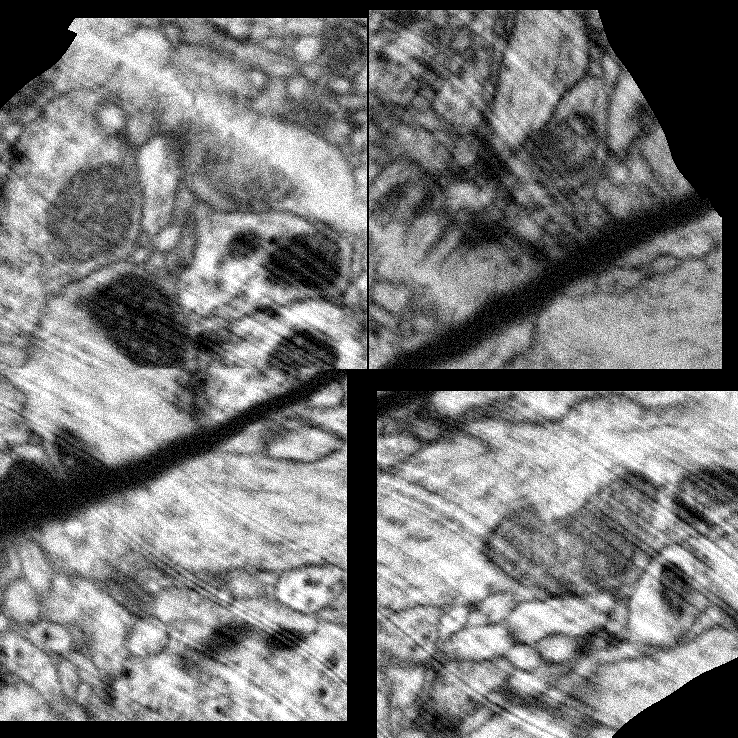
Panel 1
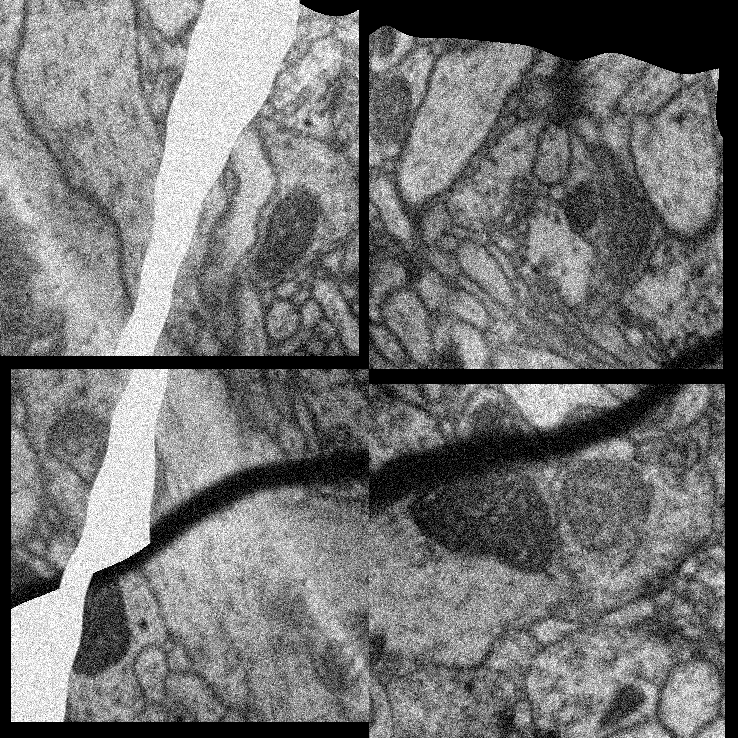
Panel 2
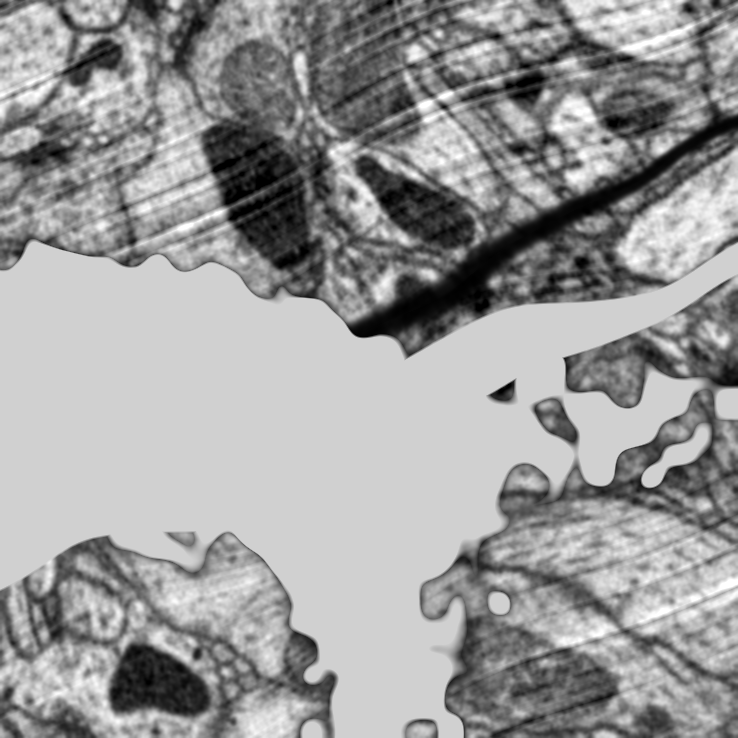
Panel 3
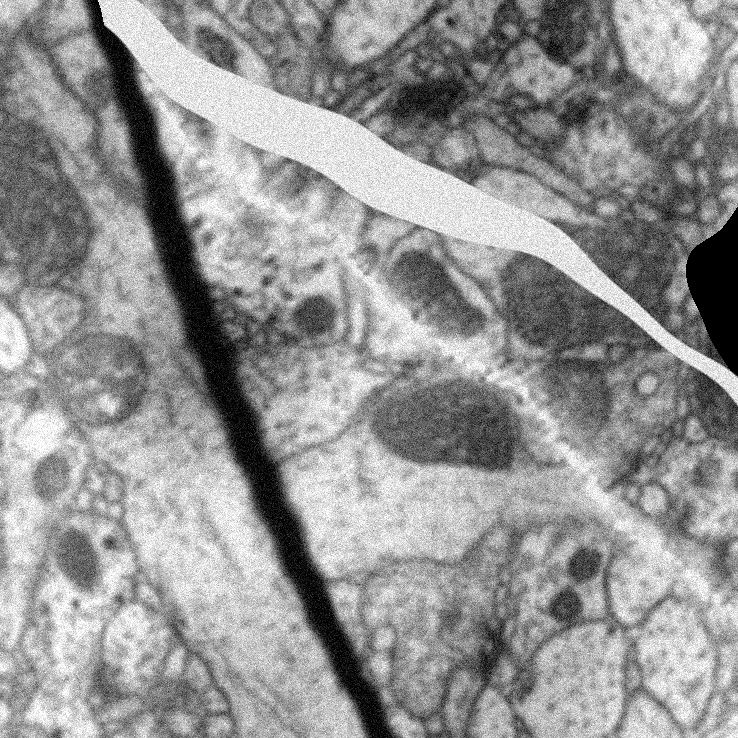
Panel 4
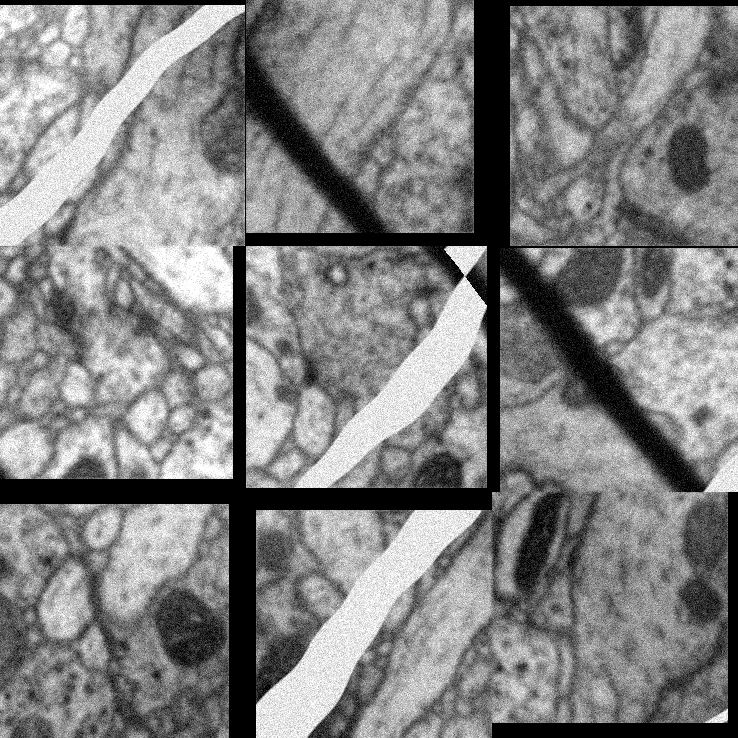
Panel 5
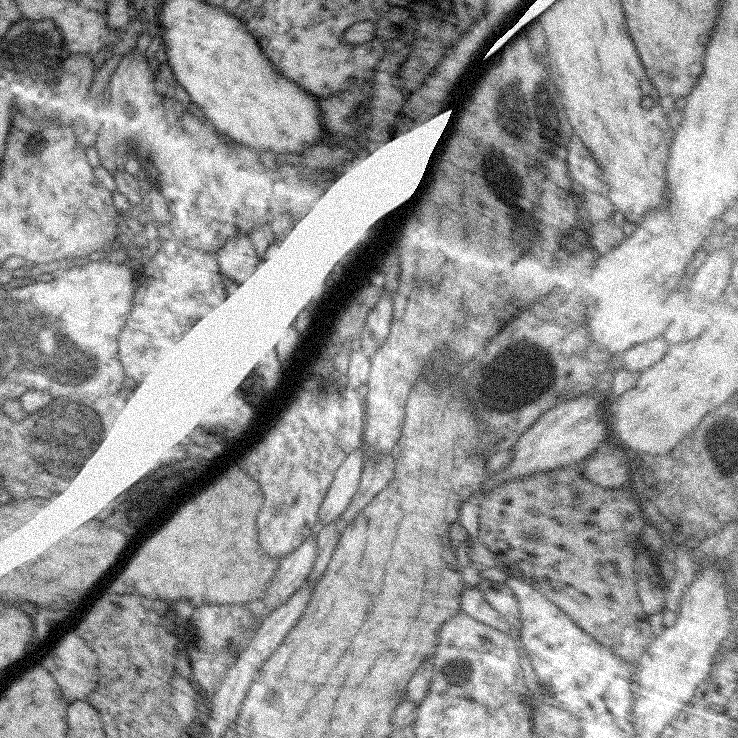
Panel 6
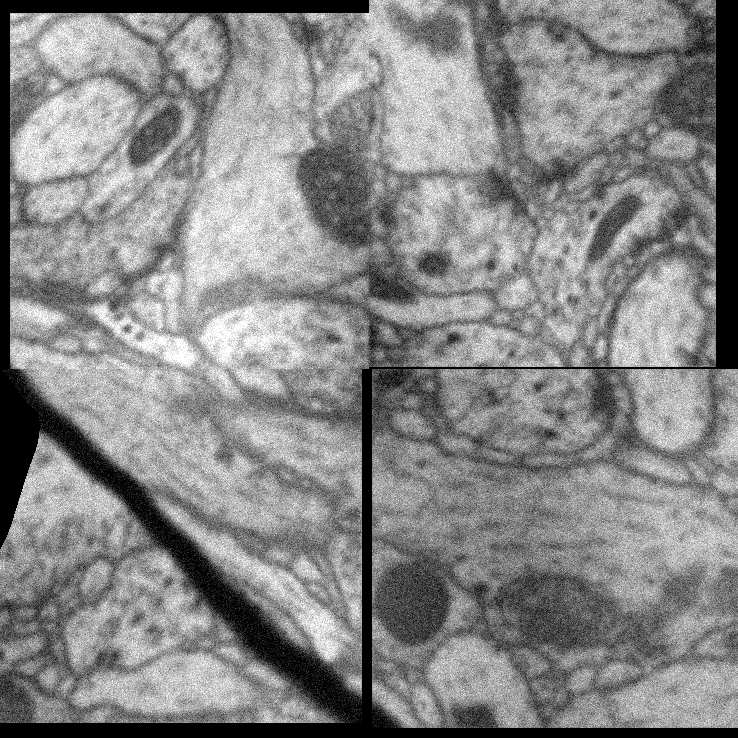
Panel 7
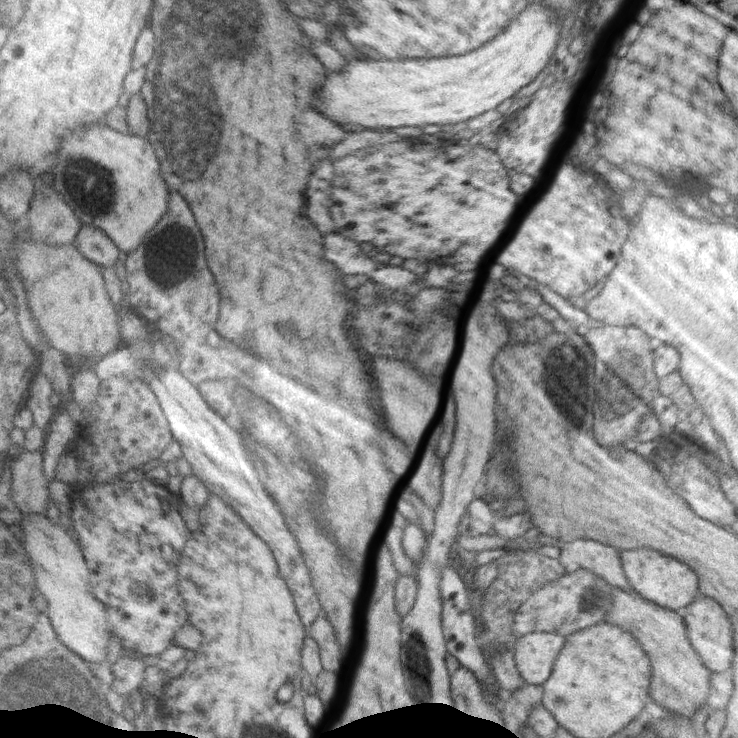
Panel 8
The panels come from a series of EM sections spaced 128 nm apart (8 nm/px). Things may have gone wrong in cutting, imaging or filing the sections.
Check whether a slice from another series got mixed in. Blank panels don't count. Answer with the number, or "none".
none

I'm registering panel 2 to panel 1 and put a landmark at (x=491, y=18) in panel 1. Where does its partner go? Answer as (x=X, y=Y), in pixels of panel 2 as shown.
(x=517, y=133)

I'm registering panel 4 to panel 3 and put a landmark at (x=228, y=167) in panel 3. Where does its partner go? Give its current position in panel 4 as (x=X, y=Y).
(x=473, y=448)

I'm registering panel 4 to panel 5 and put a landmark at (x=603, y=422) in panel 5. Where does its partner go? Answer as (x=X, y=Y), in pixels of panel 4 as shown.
(x=468, y=484)

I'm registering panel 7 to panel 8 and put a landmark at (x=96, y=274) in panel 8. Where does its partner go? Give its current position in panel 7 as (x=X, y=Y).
(x=393, y=695)

